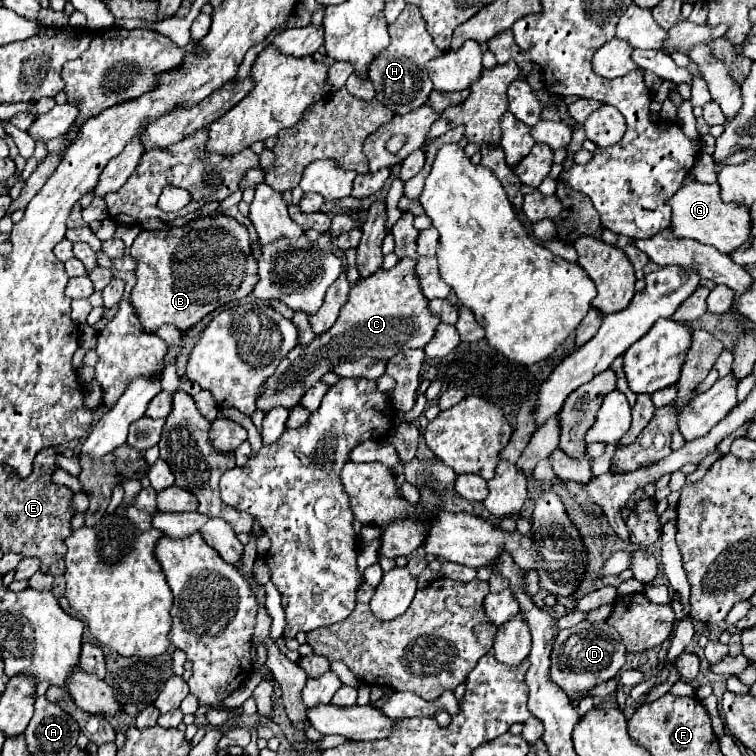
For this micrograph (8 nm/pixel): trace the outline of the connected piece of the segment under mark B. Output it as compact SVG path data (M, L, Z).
M208 216L196 218L182 228L162 228L162 230L142 230L130 254L138 260L136 264L136 286L132 290L132 304L138 310L138 318L146 332L154 332L162 324L174 324L178 330L188 330L198 324L206 314L222 308L228 302L246 298L258 276L256 276L256 260L252 258L252 246L248 238L248 230L242 222L232 216Z

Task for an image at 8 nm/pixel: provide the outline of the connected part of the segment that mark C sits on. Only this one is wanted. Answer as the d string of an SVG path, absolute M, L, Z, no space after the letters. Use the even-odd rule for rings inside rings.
M402 258L394 268L378 270L370 278L356 282L336 324L326 334L316 336L310 346L296 346L278 364L276 372L268 378L266 392L258 398L258 408L270 412L274 406L298 406L304 392L340 360L358 360L366 354L372 358L392 358L408 348L424 348L432 340L440 318L428 310L428 298L420 290L414 268L416 260Z

